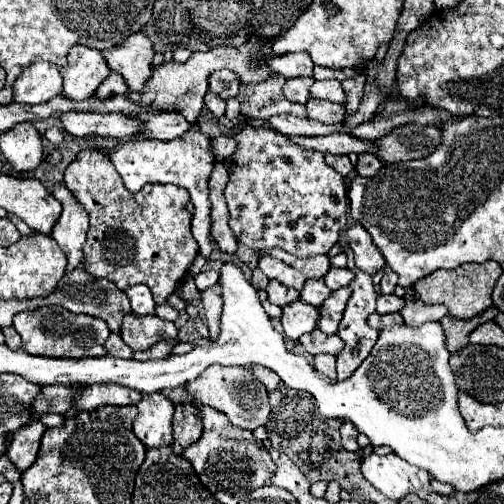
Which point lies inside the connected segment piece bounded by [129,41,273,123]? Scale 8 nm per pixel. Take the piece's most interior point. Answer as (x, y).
(180, 87)

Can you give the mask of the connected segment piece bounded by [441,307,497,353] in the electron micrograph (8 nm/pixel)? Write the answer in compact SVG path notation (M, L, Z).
M491 307L491 309L485 311L483 315L477 315L475 319L465 319L465 321L461 321L461 319L453 319L453 317L449 317L449 315L447 315L445 319L441 319L441 325L443 325L443 331L445 331L445 343L447 343L449 353L455 353L455 351L463 349L463 347L467 345L469 333L471 333L477 325L481 325L481 323L485 323L485 321L491 321L495 315L497 315L497 309Z

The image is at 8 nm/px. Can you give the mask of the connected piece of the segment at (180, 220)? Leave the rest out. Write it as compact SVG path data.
M81 151L77 159L65 171L65 187L75 195L75 199L83 205L89 215L89 231L85 251L85 269L95 279L109 279L121 291L143 283L151 289L155 303L165 303L165 299L175 291L177 283L187 275L189 265L197 255L197 243L191 235L191 215L185 209L189 195L185 189L175 185L145 185L141 191L131 193L123 187L119 173L113 163L99 151Z

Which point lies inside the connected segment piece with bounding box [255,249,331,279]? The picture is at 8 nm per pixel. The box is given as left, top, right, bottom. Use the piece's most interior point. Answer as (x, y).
(313, 267)

